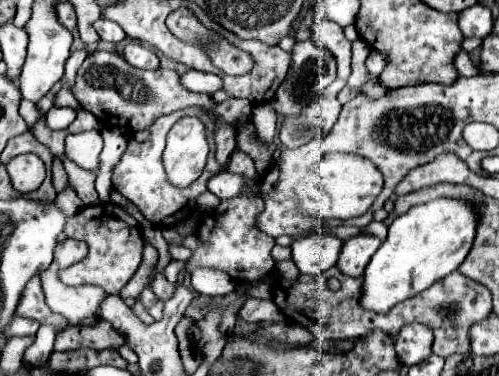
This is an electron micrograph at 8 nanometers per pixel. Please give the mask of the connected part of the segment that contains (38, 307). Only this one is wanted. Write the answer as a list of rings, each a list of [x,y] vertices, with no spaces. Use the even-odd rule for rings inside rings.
[[[32,276],[20,296],[20,302],[18,302],[18,308],[16,308],[16,314],[18,316],[24,316],[24,318],[32,318],[32,320],[38,320],[40,324],[54,324],[58,326],[60,330],[64,330],[68,326],[68,322],[60,316],[56,316],[54,312],[50,312],[50,308],[46,306],[44,302],[44,294],[42,294],[42,286],[40,286],[40,278],[38,276]]]

